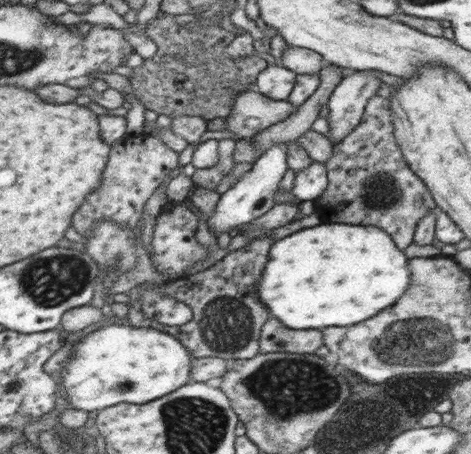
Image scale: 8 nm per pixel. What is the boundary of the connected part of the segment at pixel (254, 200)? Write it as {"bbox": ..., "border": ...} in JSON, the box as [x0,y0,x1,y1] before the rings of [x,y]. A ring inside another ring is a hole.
{"bbox":[207,143,289,238],"border":[[[278,143],[274,144],[272,148],[268,148],[269,150],[262,153],[259,159],[253,163],[253,168],[221,195],[214,213],[207,220],[210,232],[216,238],[225,232],[234,234],[238,226],[253,222],[276,204],[274,200],[276,189],[284,177],[285,171],[289,168],[286,145],[288,143]]]}

